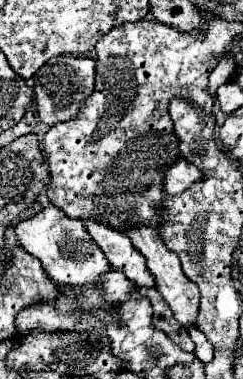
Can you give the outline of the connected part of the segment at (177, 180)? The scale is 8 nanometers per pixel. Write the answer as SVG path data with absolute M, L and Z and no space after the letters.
M179 159L165 175L165 191L169 195L179 195L201 179L203 179L203 173L193 163Z

